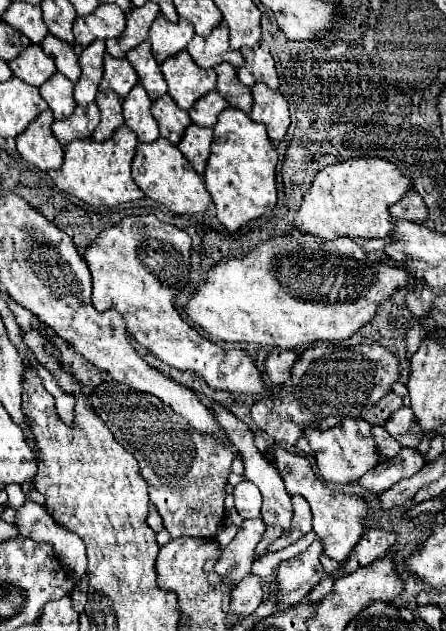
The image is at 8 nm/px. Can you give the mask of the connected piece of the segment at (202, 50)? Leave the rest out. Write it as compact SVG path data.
M224 23L220 27L216 27L212 31L212 35L208 35L206 39L200 39L196 35L192 39L192 43L188 43L186 49L188 49L190 57L196 61L196 65L202 67L202 69L216 67L218 63L224 63L224 61L238 69L244 63L242 53L230 49L230 45L228 45L228 27Z

